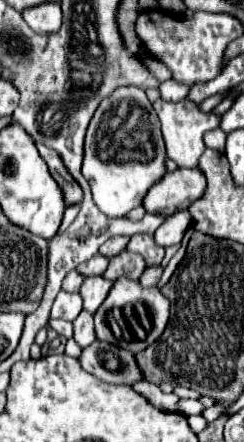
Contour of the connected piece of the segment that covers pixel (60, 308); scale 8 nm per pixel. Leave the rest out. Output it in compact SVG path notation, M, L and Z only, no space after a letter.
M60 291L54 305L52 305L52 319L74 321L82 311L82 297L80 293L66 293Z

